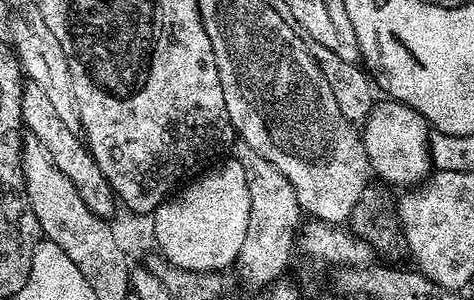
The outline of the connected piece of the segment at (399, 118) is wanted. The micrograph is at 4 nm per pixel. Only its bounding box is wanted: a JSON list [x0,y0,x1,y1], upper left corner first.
[361,100,433,186]

